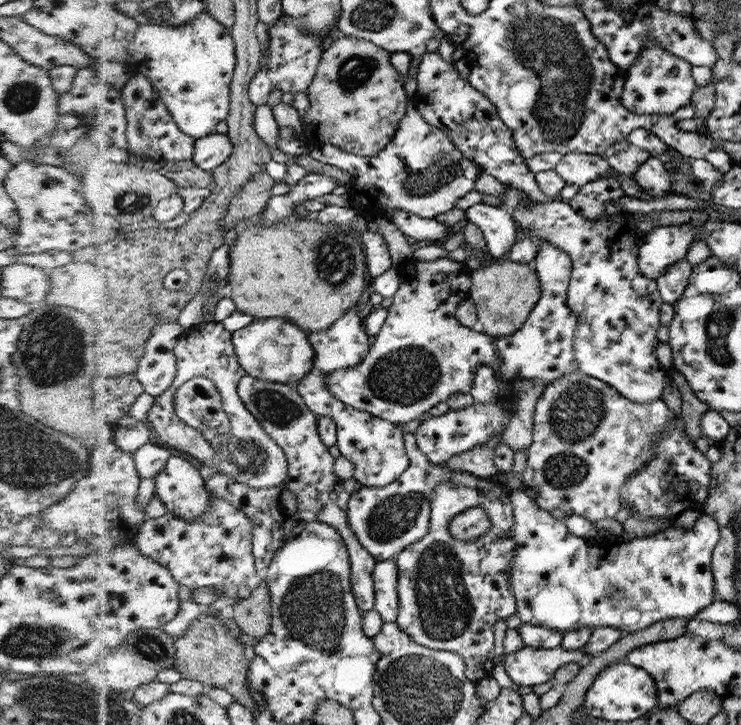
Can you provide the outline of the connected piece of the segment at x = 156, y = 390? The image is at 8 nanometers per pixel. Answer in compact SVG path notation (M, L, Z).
M170 320L155 326L147 342L147 353L136 373L147 392L156 398L175 384L179 373L179 358L175 348L184 334L184 326Z

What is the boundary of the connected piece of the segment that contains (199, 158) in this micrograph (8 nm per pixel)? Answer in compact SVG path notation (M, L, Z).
M214 133L197 139L195 161L205 171L213 171L229 162L234 154L235 144L229 134Z

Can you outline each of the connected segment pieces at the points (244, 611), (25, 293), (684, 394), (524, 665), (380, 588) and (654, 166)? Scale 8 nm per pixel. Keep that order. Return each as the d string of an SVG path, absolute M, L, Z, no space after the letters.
M267 579L250 599L240 601L234 607L234 617L247 635L261 639L271 631L273 593Z
M15 263L4 267L1 296L37 305L45 300L50 287L48 271L38 266Z
M671 369L670 377L680 391L680 397L682 397L682 412L679 414L684 421L684 431L688 435L688 439L692 444L695 444L700 437L700 416L705 411L713 411L708 404L700 402L694 394L689 382L686 380L685 374L678 372L678 370Z
M523 646L516 652L507 654L503 664L506 674L519 686L536 686L548 680L553 681L555 672L568 663L585 666L592 658L585 647L564 650L561 646L549 649L535 649Z
M393 559L377 561L373 570L376 587L376 608L384 622L394 622L400 600L398 599L398 567Z
M650 157L646 162L639 166L636 174L633 176L638 186L648 194L653 194L655 198L662 198L674 193L672 181L669 172L665 169L663 157Z

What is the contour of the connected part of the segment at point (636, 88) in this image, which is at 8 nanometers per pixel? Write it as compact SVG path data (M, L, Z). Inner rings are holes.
M654 40L646 42L646 50L640 59L626 69L622 104L629 112L642 115L674 115L678 109L691 103L694 89L697 87L691 75L691 64L678 56L668 54Z

